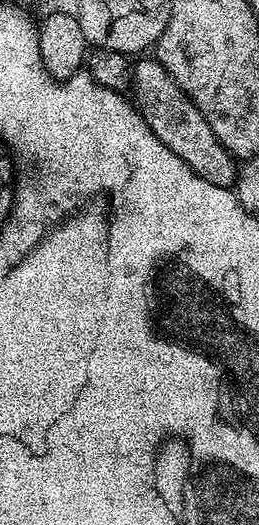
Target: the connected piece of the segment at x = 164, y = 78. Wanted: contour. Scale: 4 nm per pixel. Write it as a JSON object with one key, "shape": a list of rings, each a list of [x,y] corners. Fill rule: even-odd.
{"shape":[[[143,56],[133,66],[133,101],[136,110],[149,124],[151,133],[157,136],[167,150],[175,153],[200,182],[217,184],[228,188],[234,187],[239,177],[237,160],[217,140],[213,128],[201,116],[199,109],[188,100],[183,89],[165,72],[165,68],[153,56]]]}

